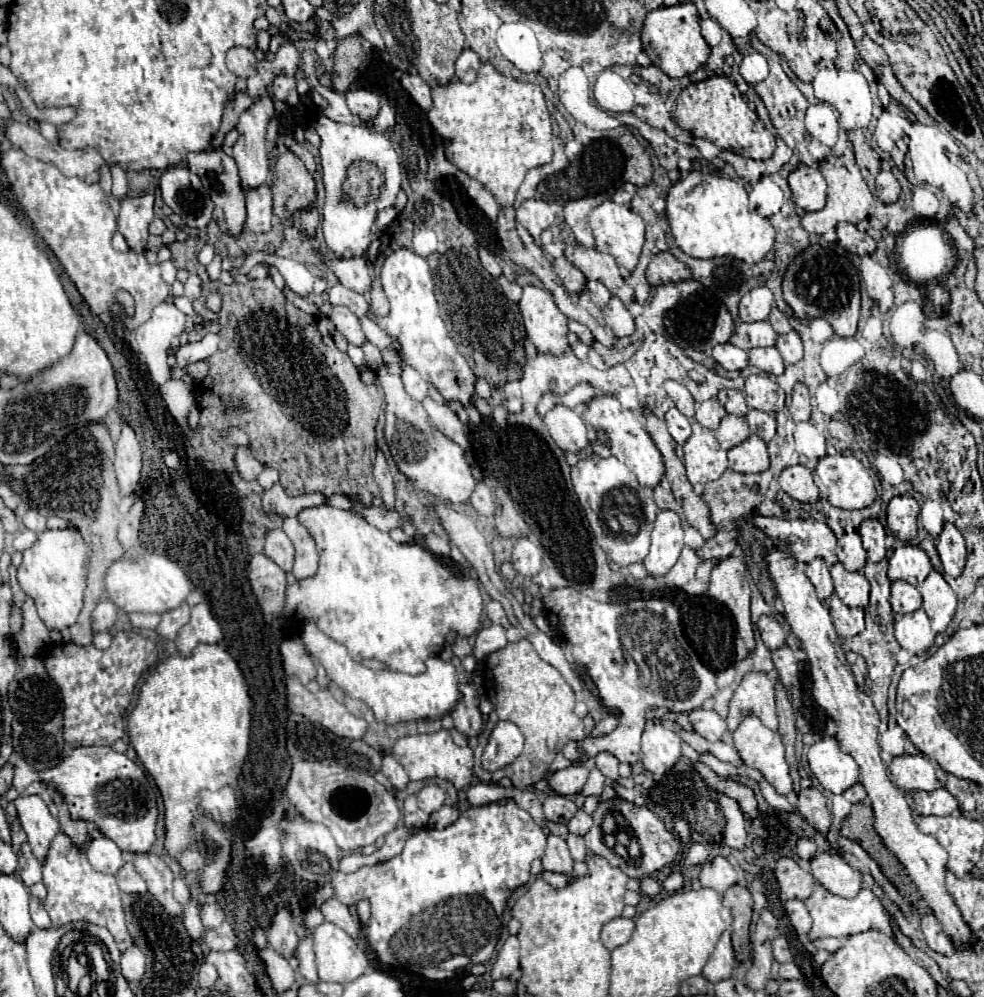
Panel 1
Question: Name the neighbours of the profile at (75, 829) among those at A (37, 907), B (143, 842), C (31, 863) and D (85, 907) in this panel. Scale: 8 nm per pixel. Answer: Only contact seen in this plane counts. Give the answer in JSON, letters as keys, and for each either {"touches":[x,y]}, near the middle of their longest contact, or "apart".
{"A":"apart","B":{"touches":[71,816]},"C":"apart","D":{"touches":[71,840]}}

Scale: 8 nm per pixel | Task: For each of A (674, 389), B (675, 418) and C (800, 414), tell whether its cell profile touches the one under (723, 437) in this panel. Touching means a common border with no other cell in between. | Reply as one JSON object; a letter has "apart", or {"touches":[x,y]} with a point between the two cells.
{"A":"apart","B":"apart","C":"apart"}

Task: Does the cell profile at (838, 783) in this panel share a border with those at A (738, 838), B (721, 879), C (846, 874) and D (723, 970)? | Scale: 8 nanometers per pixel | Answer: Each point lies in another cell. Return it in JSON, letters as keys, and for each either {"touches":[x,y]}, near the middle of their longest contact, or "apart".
{"A":"apart","B":"apart","C":"apart","D":"apart"}

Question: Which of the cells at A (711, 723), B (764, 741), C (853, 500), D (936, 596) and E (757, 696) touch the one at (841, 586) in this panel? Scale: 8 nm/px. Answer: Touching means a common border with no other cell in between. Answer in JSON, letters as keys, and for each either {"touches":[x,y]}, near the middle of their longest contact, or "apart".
{"A":"apart","B":"apart","C":"apart","D":"apart","E":"apart"}

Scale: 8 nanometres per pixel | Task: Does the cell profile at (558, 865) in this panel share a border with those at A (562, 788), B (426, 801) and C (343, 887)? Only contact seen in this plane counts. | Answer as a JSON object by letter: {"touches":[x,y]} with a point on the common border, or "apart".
{"A":"apart","B":"apart","C":{"touches":[545,846]}}

